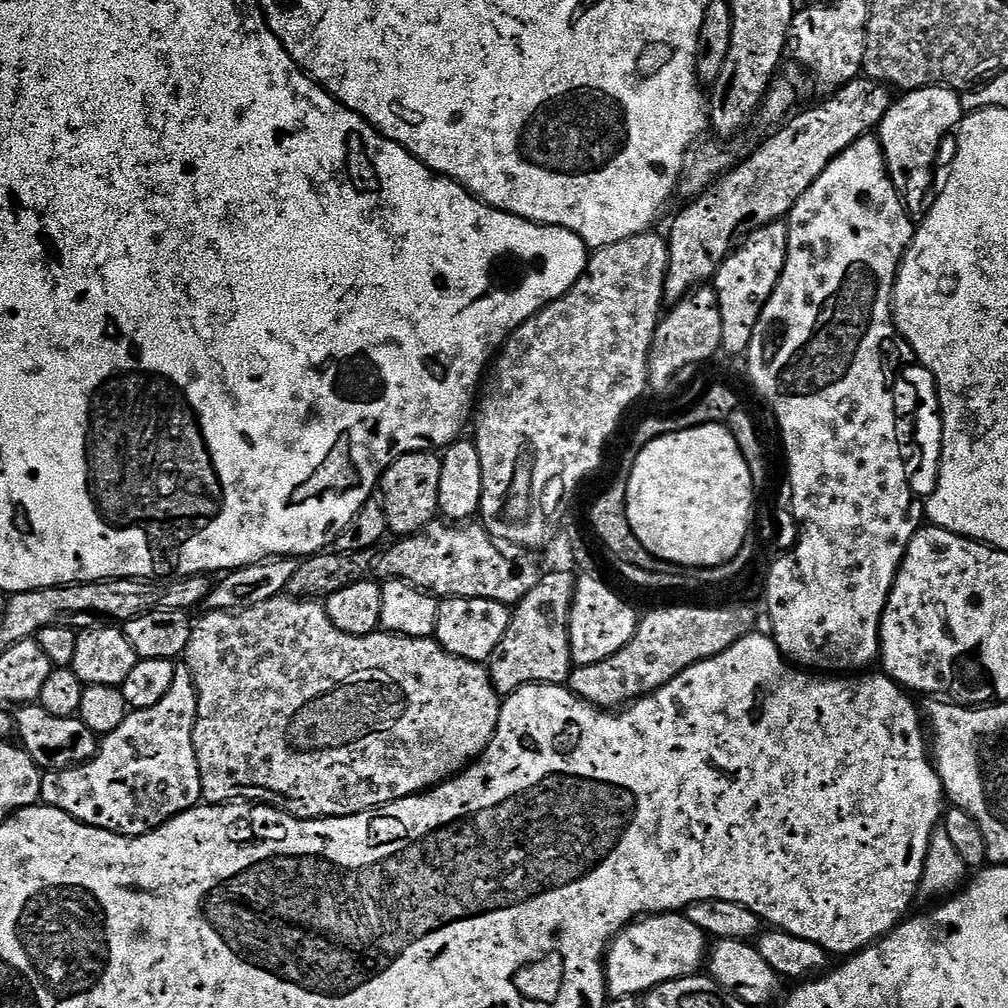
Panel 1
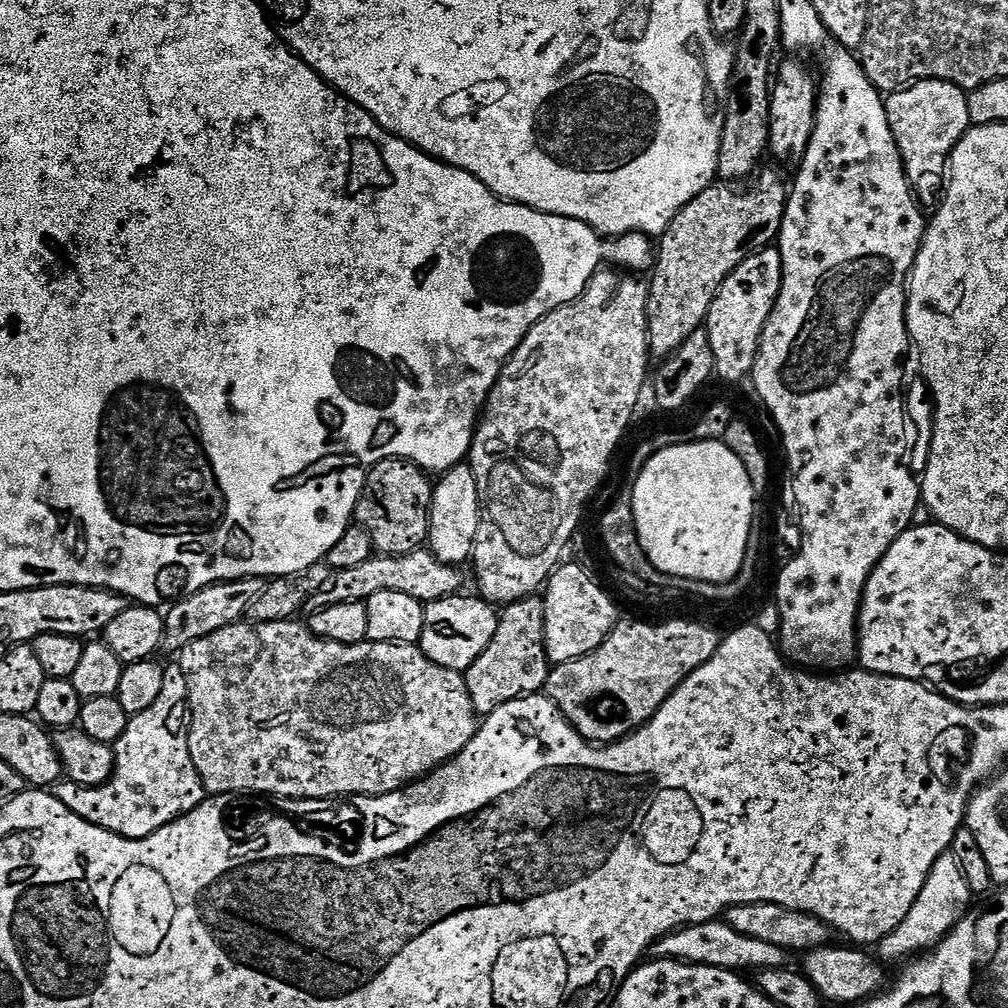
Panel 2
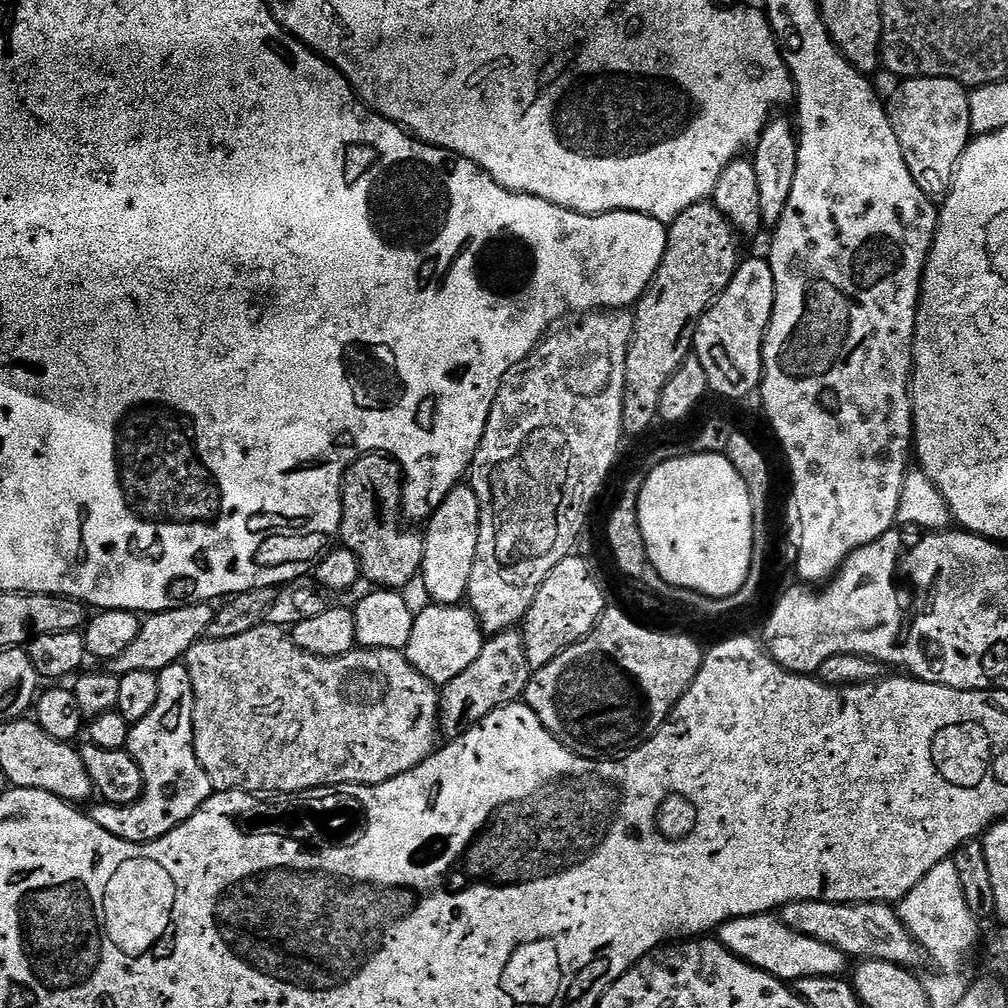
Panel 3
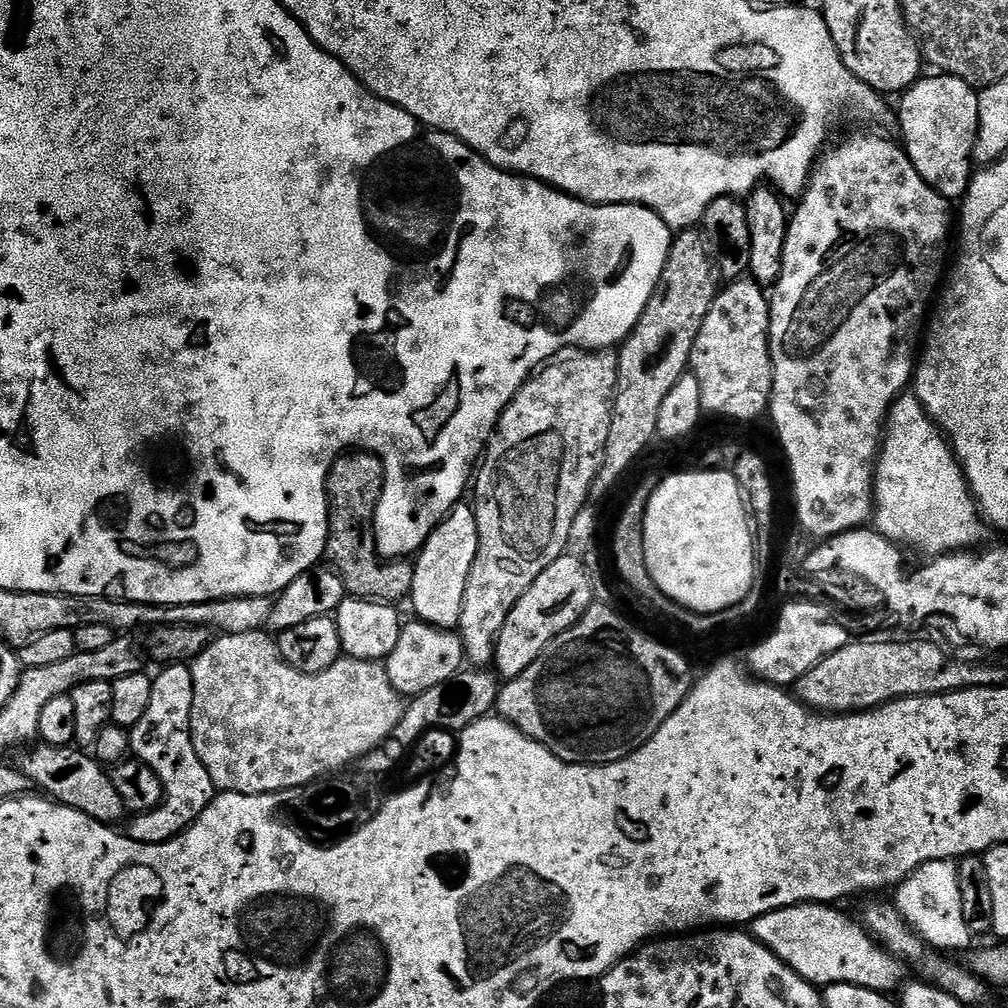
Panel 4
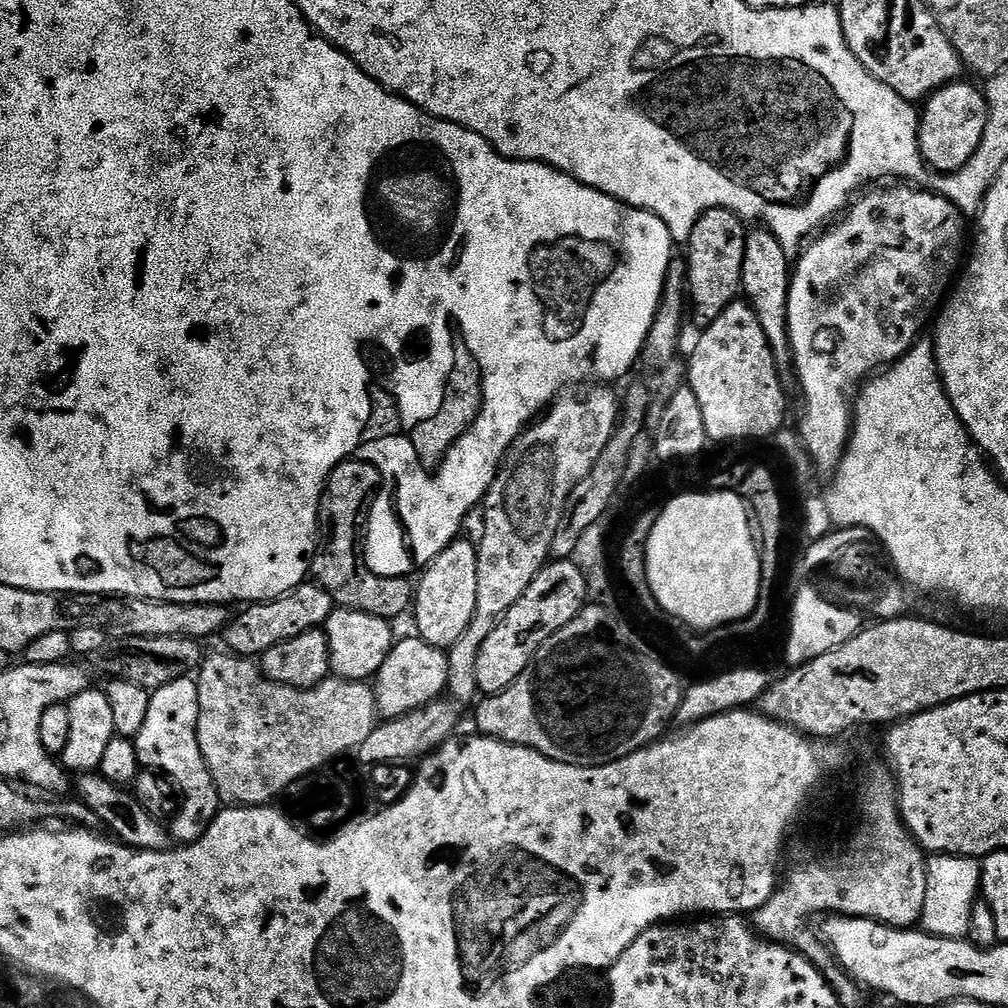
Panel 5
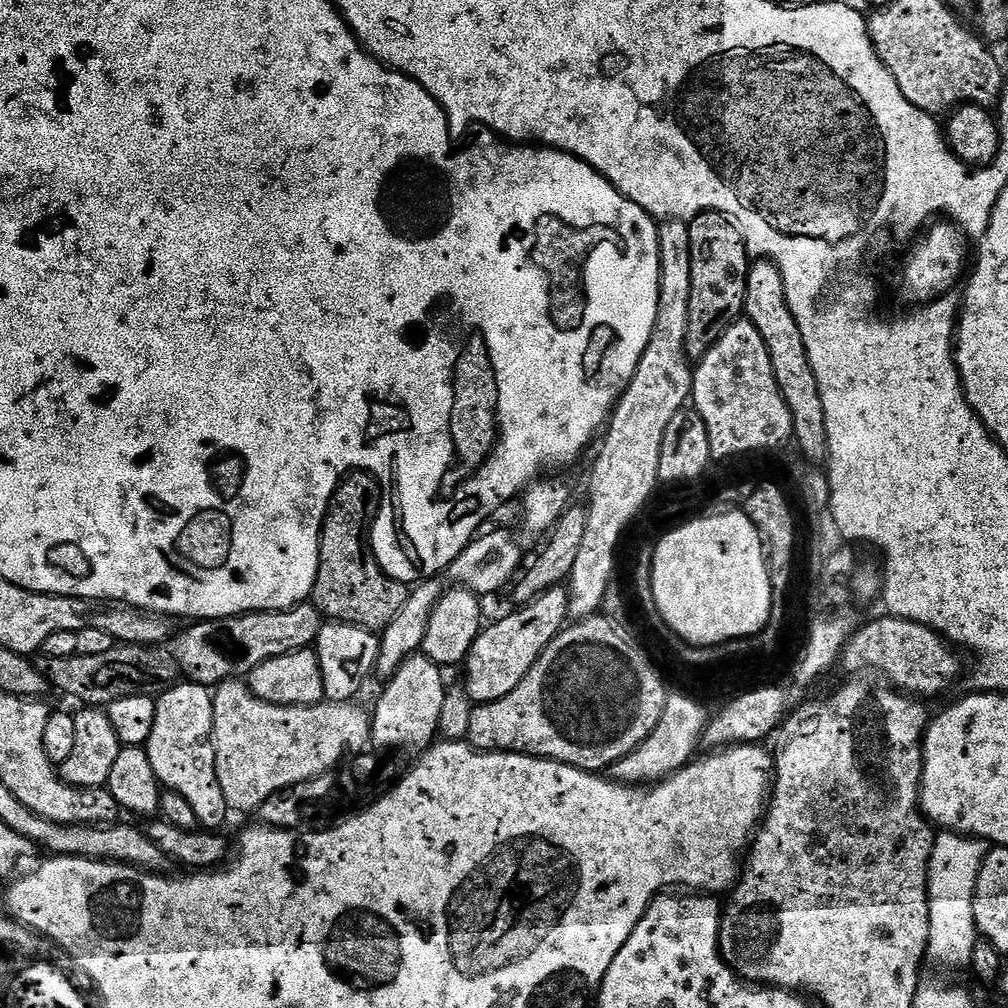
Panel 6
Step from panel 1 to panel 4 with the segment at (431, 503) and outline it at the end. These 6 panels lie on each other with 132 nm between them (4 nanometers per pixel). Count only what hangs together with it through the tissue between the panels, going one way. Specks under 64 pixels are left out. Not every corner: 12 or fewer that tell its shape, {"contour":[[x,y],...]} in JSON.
{"contour":[[379,456],[328,475],[328,551],[349,597],[399,605],[415,567],[376,547]]}

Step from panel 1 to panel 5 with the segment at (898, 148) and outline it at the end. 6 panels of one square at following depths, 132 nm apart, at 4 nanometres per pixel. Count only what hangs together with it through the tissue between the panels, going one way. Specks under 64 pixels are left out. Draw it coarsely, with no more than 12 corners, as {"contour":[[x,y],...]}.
{"contour":[[957,82],[923,101],[920,157],[957,172],[988,121],[983,91]]}

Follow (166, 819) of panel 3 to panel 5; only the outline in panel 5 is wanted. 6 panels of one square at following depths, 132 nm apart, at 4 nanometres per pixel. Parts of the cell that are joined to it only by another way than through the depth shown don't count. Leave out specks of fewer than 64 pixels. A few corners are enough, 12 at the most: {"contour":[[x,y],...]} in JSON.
{"contour":[[198,686],[149,695],[137,761],[182,793],[174,823],[199,838],[222,808],[198,746]]}

